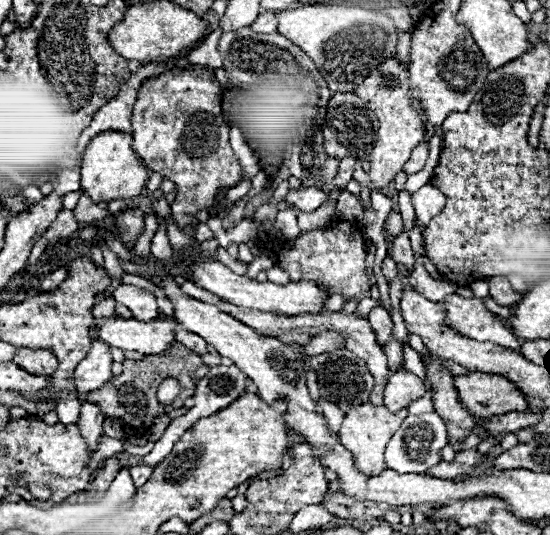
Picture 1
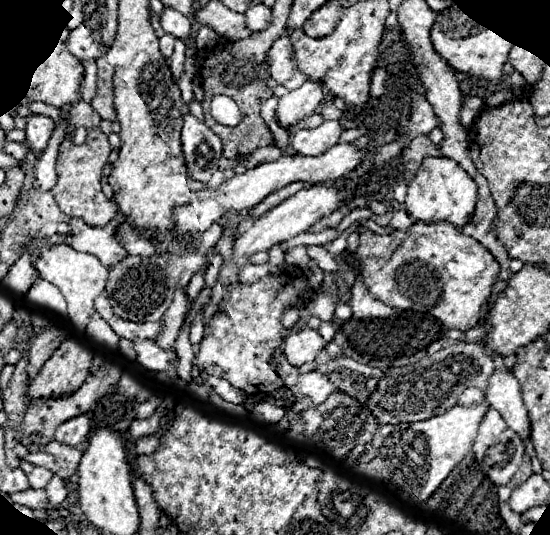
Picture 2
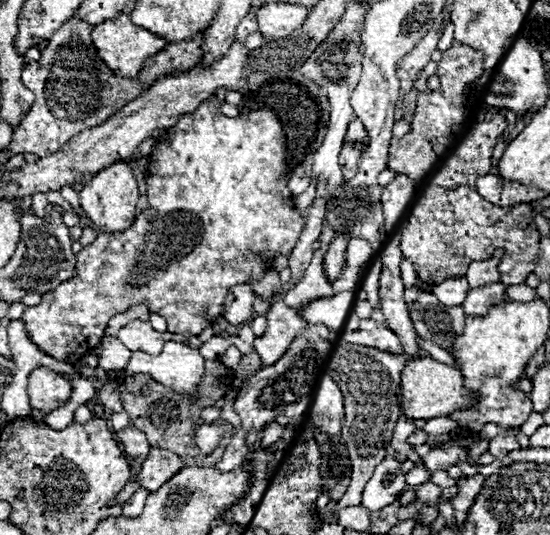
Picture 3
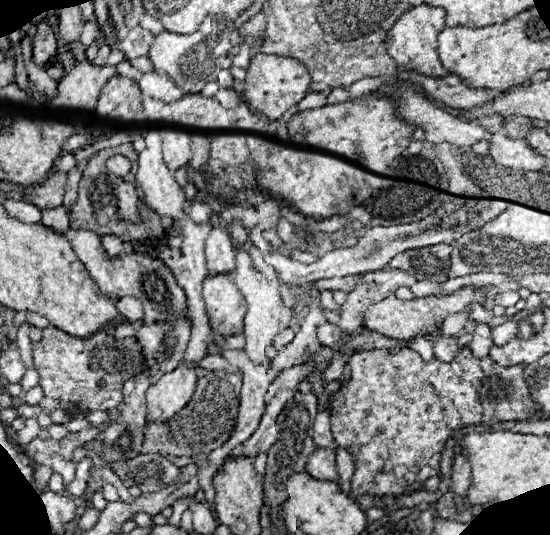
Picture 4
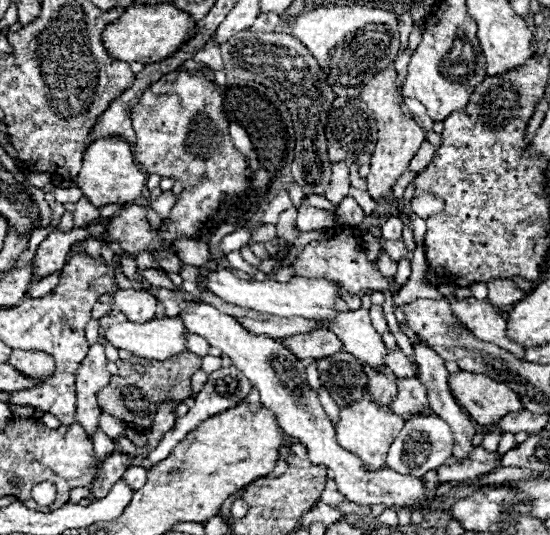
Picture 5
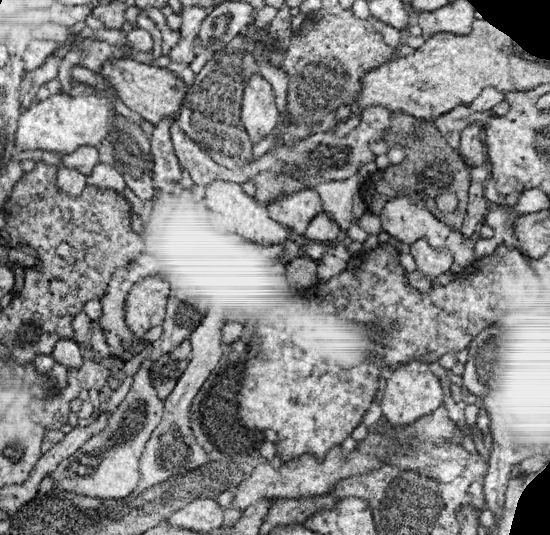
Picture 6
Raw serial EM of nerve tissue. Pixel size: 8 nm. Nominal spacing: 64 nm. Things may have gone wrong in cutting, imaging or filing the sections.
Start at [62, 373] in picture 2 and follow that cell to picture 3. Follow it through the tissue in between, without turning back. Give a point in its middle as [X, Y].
[430, 389]

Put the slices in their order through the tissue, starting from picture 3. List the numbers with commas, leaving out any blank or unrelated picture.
3, 6, 4, 5, 1, 2

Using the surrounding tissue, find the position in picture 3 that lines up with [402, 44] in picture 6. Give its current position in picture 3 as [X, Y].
[232, 524]

